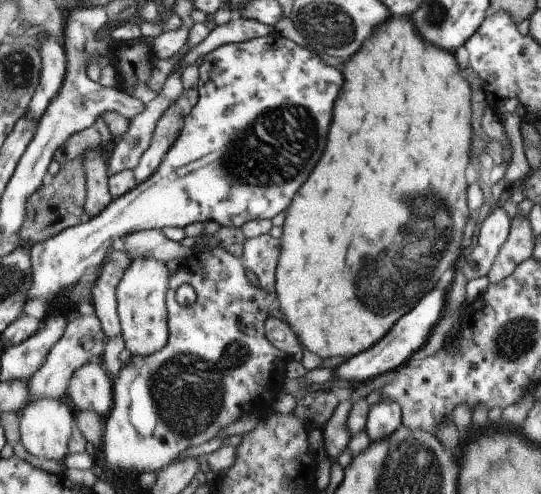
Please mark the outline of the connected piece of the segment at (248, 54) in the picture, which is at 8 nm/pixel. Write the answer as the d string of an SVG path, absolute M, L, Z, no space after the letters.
M275 30L267 36L259 37L245 42L229 43L216 48L213 52L206 54L197 63L199 68L200 81L197 85L198 101L192 107L188 117L184 122L184 129L177 139L177 142L169 149L164 163L157 169L157 172L137 185L130 193L118 199L113 199L108 207L101 211L96 217L93 217L87 223L80 224L76 227L71 227L67 231L63 231L59 236L50 237L49 240L37 243L32 247L32 267L34 283L33 288L29 291L28 299L37 298L41 296L46 299L46 302L55 298L61 290L71 290L73 286L79 283L81 276L87 272L87 268L91 266L101 266L104 258L112 250L113 247L118 246L122 239L126 236L132 235L139 231L146 231L149 229L164 229L167 227L183 227L193 224L193 222L202 223L219 223L221 226L241 228L243 224L251 222L251 220L259 220L259 218L275 218L277 214L285 212L295 194L299 192L299 188L309 180L311 172L315 170L317 162L321 160L325 146L327 146L327 136L329 136L329 128L331 128L331 116L333 116L333 106L335 100L343 88L343 74L331 66L327 66L315 51L309 50L293 42L289 38L285 38Z

